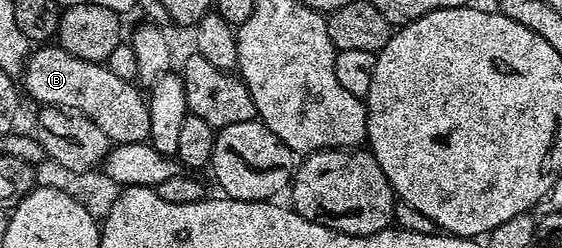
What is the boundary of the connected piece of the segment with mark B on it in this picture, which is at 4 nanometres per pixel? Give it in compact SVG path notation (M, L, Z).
M58 43L40 44L28 56L21 74L21 85L26 96L40 106L56 106L89 118L105 131L111 143L124 145L149 138L149 111L144 94L142 97L132 82L117 79L106 64L77 59Z

